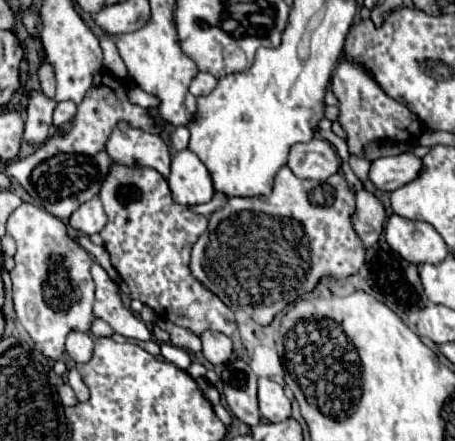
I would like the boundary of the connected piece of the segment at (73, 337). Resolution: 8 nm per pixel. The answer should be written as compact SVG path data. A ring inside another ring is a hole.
M70 332L66 338L66 352L74 362L88 362L92 358L94 340L84 332Z

